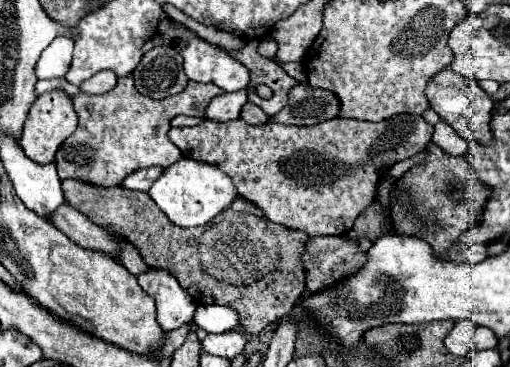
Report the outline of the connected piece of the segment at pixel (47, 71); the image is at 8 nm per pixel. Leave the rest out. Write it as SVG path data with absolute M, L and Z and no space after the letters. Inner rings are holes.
M56 36L36 62L38 80L62 78L68 72L68 64L72 60L72 46L74 46L74 42L70 38Z

